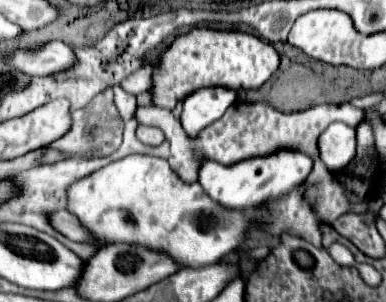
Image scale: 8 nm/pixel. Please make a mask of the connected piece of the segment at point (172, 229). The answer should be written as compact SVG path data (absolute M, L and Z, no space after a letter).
M141 154L117 160L93 172L91 176L77 180L69 188L67 210L75 214L83 226L105 244L143 244L147 248L171 254L187 268L219 262L245 242L251 228L259 228L271 236L289 232L293 236L301 236L317 248L321 246L323 220L305 198L305 182L301 182L293 192L287 192L281 200L239 212L211 200L199 182L183 182L171 170L167 160Z

